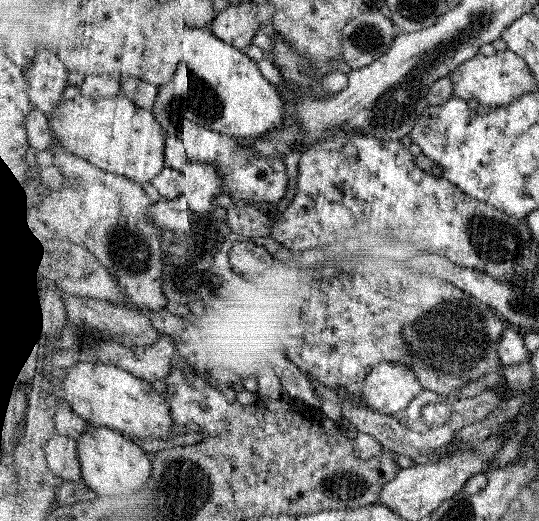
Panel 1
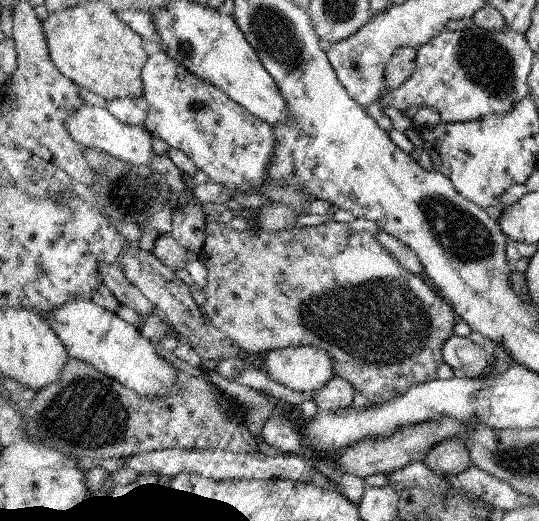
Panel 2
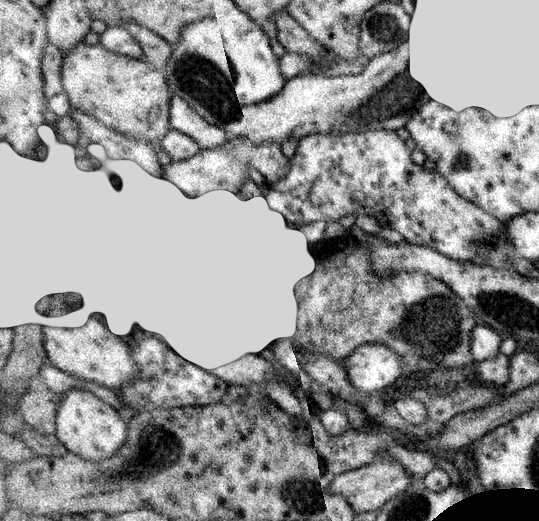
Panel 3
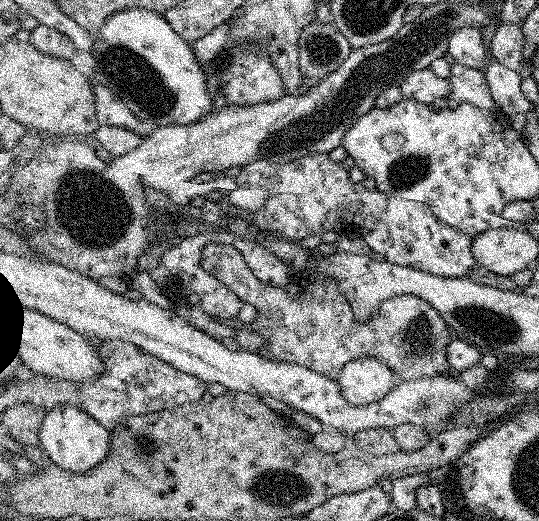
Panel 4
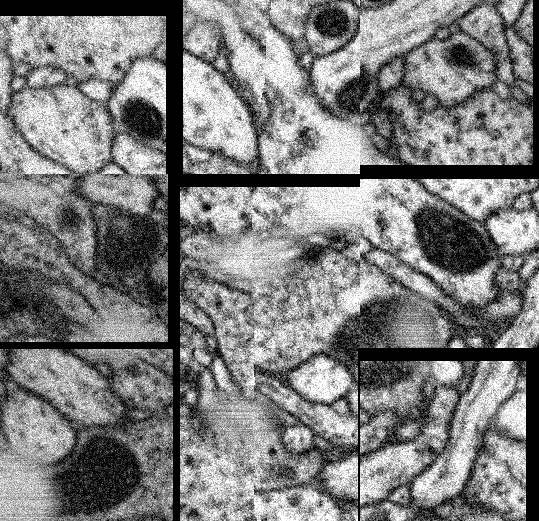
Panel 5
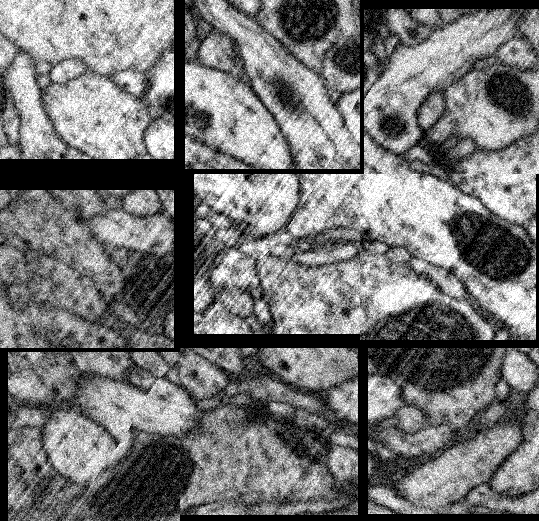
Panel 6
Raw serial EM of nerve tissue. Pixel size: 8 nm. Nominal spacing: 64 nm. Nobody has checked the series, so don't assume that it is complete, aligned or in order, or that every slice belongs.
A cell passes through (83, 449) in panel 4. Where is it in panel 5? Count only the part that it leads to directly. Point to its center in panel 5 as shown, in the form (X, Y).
(43, 437)

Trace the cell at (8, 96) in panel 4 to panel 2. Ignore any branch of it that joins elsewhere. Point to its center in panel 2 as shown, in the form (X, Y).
(92, 44)

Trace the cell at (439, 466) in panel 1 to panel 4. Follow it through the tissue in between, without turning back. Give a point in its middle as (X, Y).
(347, 514)

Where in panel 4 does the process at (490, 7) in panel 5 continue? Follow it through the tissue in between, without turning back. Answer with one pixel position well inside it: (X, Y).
(467, 47)

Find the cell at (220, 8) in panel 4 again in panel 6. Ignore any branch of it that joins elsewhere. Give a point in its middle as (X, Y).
(218, 52)

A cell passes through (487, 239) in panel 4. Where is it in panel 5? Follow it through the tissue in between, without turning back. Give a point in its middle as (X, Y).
(516, 232)

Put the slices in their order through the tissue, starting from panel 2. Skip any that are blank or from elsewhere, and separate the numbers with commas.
2, 6, 5, 1, 3, 4

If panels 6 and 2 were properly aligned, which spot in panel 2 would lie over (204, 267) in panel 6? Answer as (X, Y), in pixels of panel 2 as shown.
(163, 205)

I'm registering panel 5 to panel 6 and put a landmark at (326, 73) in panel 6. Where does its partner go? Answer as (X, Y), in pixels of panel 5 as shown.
(306, 35)

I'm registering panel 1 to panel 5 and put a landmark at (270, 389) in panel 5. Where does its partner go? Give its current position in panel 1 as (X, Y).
(331, 405)

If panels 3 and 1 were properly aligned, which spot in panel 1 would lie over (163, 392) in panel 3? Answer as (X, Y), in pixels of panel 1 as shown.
(186, 428)

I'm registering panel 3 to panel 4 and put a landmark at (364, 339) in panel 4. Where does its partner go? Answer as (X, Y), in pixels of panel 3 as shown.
(382, 319)

